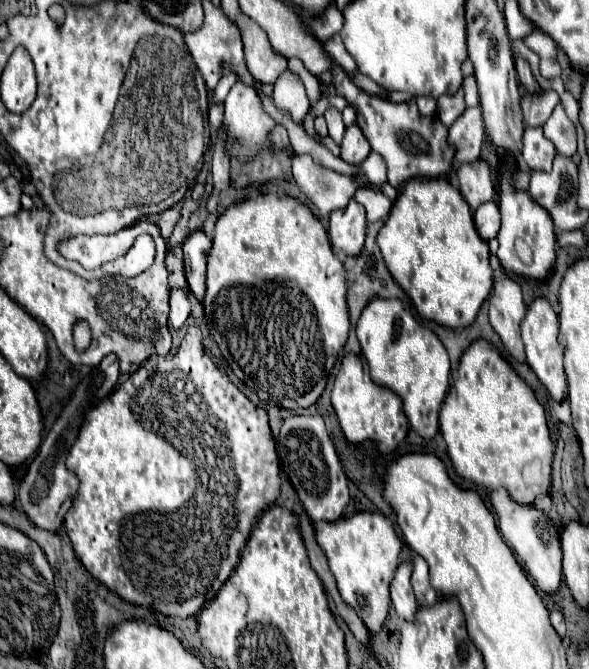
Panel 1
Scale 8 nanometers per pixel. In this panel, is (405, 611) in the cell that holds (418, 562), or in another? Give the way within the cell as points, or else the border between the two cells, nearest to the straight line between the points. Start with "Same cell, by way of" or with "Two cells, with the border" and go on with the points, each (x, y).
Two cells, with the border (412, 563), (413, 571), (411, 574), (410, 583), (413, 592), (415, 593), (418, 605), (420, 606)

